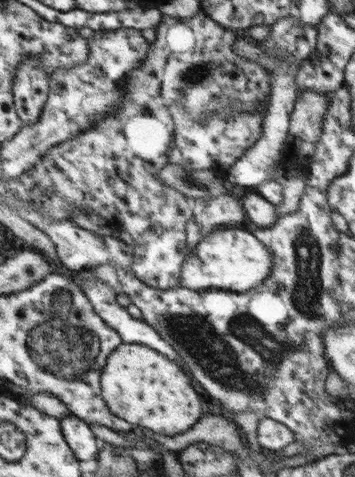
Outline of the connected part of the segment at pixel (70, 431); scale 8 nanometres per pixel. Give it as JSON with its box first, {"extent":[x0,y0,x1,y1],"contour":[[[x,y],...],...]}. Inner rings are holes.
{"extent":[59,415,99,461],"contour":[[[65,415],[59,420],[61,430],[70,450],[79,461],[96,459],[99,442],[89,430],[89,426],[75,415]]]}

